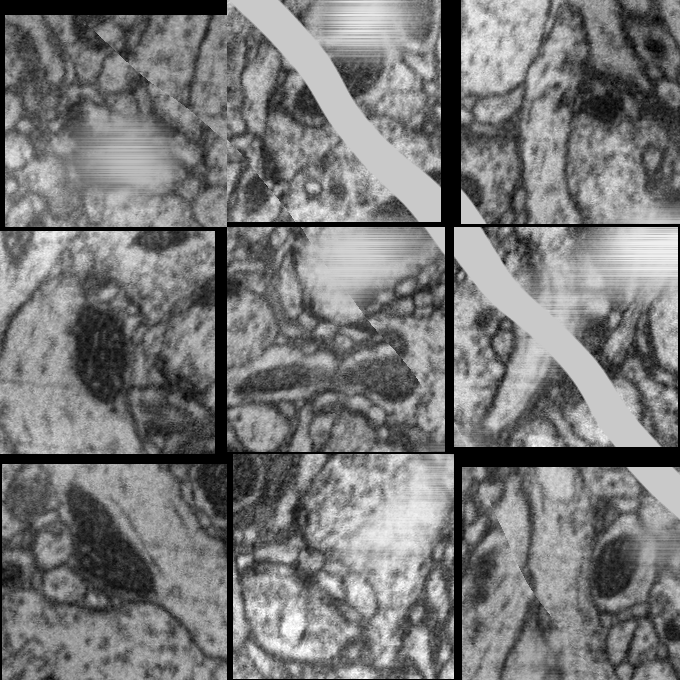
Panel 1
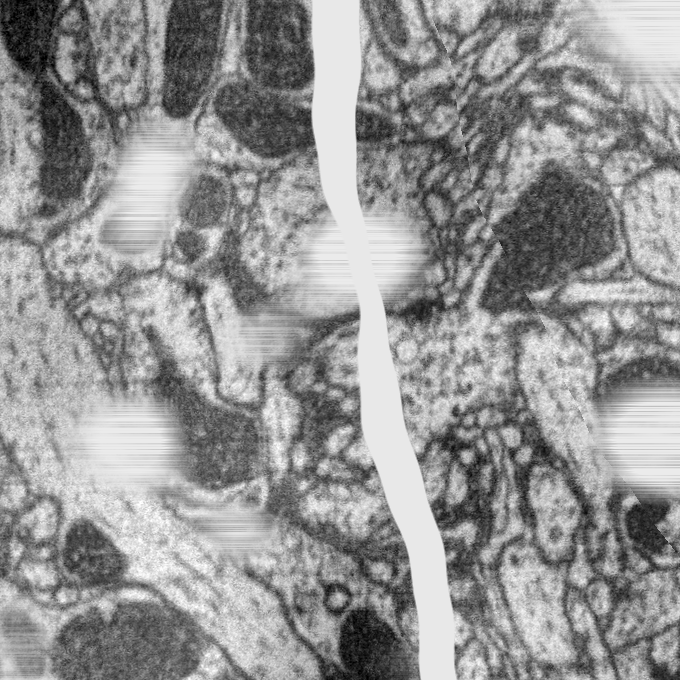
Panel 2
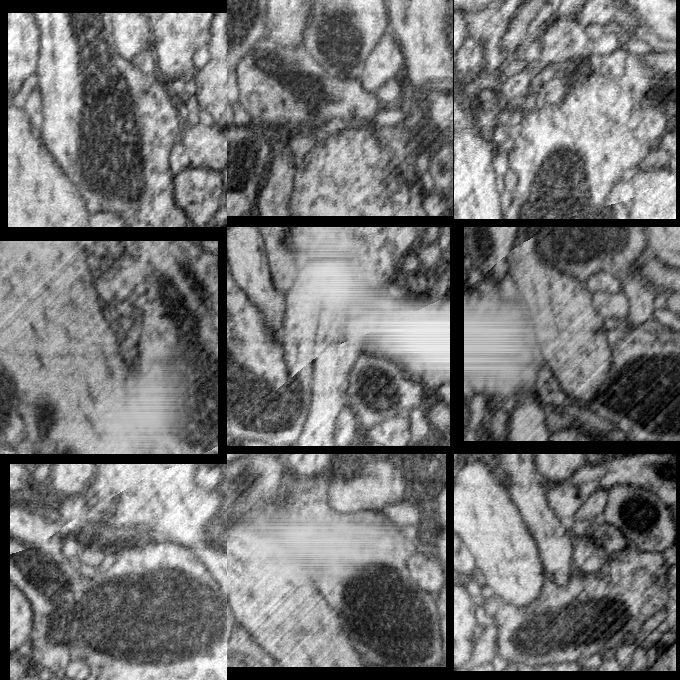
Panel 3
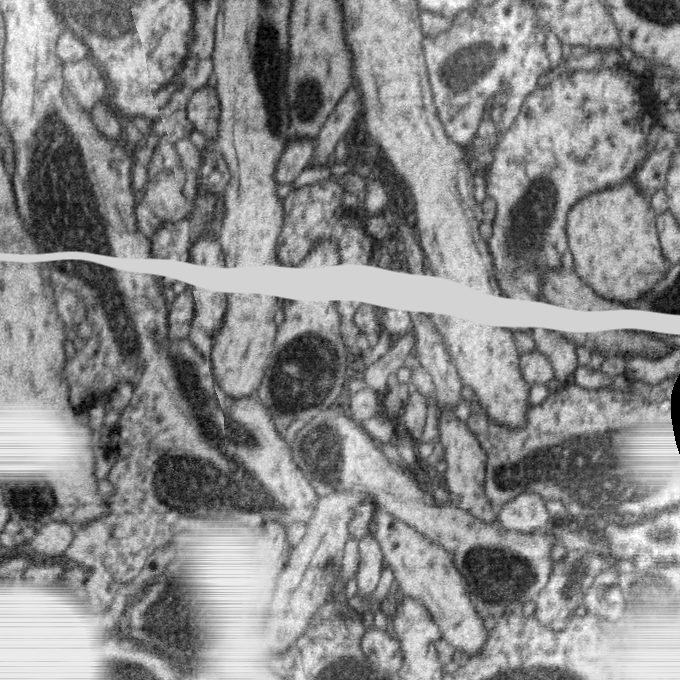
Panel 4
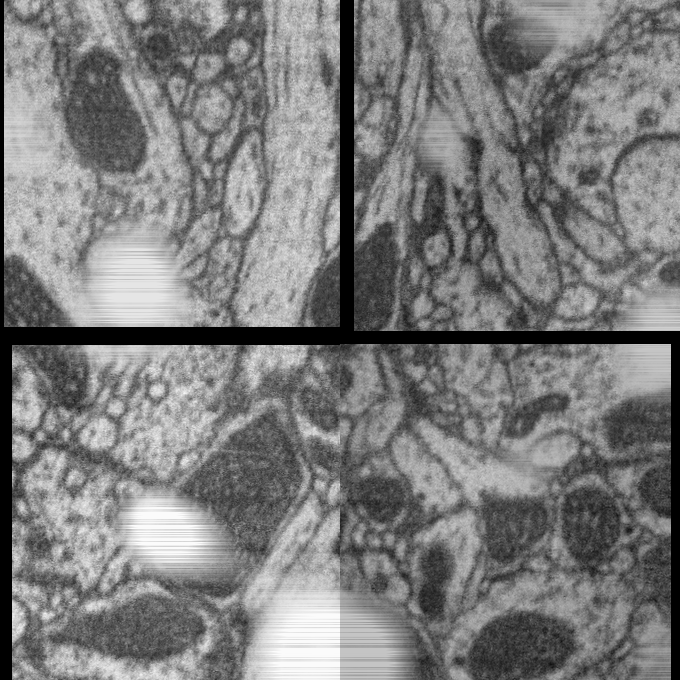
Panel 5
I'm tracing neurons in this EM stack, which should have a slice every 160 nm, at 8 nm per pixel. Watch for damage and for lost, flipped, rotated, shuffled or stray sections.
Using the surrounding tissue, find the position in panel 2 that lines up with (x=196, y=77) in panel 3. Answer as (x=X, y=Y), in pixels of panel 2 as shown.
(x=139, y=100)

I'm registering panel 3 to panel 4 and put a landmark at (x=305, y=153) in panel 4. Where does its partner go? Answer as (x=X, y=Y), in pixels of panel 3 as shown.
(x=338, y=115)

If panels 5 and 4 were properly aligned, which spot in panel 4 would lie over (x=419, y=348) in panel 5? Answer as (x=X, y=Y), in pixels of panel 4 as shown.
(x=390, y=404)

